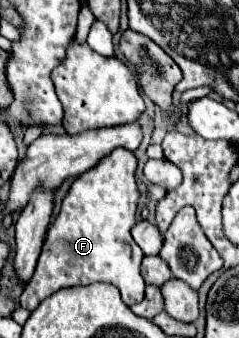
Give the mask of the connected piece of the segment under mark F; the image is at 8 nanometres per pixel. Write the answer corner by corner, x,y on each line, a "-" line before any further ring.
117,147
91,167
91,171
85,171
73,181
57,219
47,229
37,271
21,293
19,303
23,309
33,311
45,297
63,287
91,285
97,281
115,285
121,291
125,305
135,305
143,299
145,281
139,273
143,251
131,237
141,197
135,183
135,171
135,153

